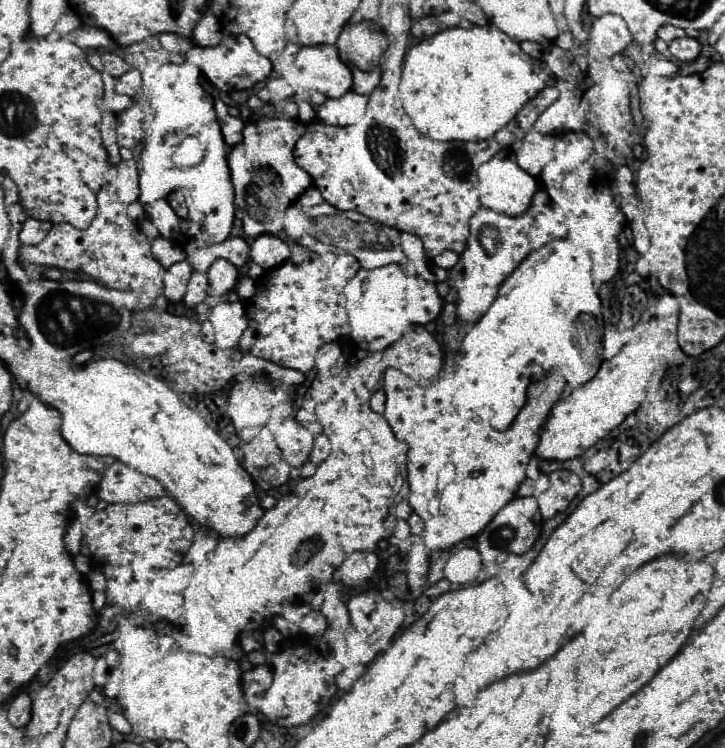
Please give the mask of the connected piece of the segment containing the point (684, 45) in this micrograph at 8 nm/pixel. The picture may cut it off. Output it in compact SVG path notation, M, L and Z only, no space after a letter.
M680 37L668 43L668 51L678 61L694 61L700 53L700 43L692 37Z

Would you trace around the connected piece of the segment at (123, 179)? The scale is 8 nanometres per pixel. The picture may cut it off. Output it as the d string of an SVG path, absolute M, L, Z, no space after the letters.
M136 159L120 161L118 163L118 177L116 177L116 191L122 203L132 203L138 199L138 165Z

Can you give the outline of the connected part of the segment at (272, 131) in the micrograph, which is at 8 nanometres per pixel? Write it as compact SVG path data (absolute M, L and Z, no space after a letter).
M274 117L249 121L242 131L244 139L230 149L228 165L236 189L236 209L242 217L246 235L258 237L262 233L278 233L288 205L312 185L312 177L294 161L294 145L304 131L298 119Z

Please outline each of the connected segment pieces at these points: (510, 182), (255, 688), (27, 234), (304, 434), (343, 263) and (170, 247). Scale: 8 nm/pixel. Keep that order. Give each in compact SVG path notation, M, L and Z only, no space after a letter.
M500 149L490 161L486 161L484 165L480 165L476 169L478 175L478 195L480 195L480 203L492 211L504 213L504 215L522 215L526 213L526 209L530 207L530 201L534 197L534 193L538 191L538 181L536 177L528 175L518 163L516 163L516 155L512 149Z
M266 664L248 670L242 674L242 688L245 695L257 695L265 692L272 684L273 674Z
M26 219L22 231L20 231L20 241L42 241L46 233L50 231L52 223L48 221L38 221L38 219Z
M286 419L276 433L276 443L282 449L284 459L292 467L300 467L302 463L308 461L314 435L306 427L302 427L296 419Z
M338 255L338 259L332 265L326 281L332 287L344 287L358 273L358 269L360 269L360 263L356 261L356 257L352 257L352 255Z
M156 237L156 239L152 241L152 255L154 255L154 257L158 259L158 263L160 263L162 267L166 267L166 269L168 269L170 265L186 259L186 253L184 253L180 247L176 247L170 239L164 239L164 237Z

